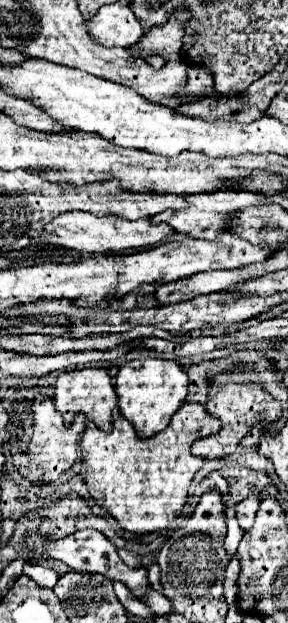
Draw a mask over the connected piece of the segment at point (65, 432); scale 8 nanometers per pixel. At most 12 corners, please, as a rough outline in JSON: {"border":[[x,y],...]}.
{"border":[[54,401],[32,403],[28,481],[54,483],[80,451],[86,417],[66,427]]}

